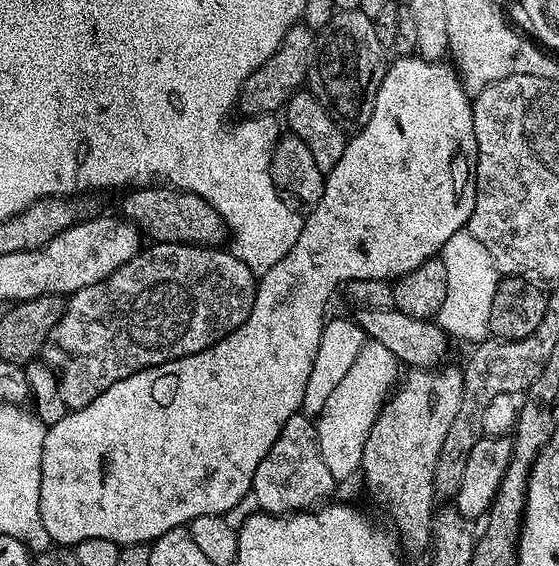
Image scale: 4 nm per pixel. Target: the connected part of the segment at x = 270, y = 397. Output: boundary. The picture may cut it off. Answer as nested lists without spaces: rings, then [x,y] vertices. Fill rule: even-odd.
[[[418,54],[405,56],[396,61],[396,64],[394,61],[388,67],[381,82],[381,90],[377,90],[377,106],[373,106],[373,118],[369,118],[365,127],[358,129],[348,139],[345,154],[341,154],[341,162],[337,162],[337,166],[333,166],[333,170],[326,173],[323,193],[317,206],[313,206],[306,213],[301,238],[293,242],[293,250],[289,250],[289,254],[285,254],[285,258],[281,258],[277,266],[273,266],[258,277],[249,318],[245,318],[245,322],[241,322],[237,330],[233,330],[225,338],[215,341],[197,354],[167,360],[164,364],[152,368],[143,368],[129,378],[113,382],[84,408],[68,411],[67,415],[61,417],[56,424],[48,427],[44,450],[41,452],[40,514],[41,522],[44,523],[51,542],[59,546],[74,546],[85,542],[85,538],[109,538],[109,542],[117,542],[121,546],[150,544],[169,530],[190,525],[191,520],[201,518],[201,514],[222,516],[237,506],[237,502],[250,492],[253,474],[257,474],[261,458],[269,454],[269,446],[277,442],[277,434],[281,434],[283,424],[289,422],[289,418],[293,418],[300,411],[314,358],[317,357],[318,344],[321,342],[325,323],[323,307],[326,306],[327,299],[339,287],[340,291],[353,280],[377,278],[391,282],[409,274],[409,270],[417,270],[421,262],[438,257],[443,251],[445,242],[449,242],[453,234],[462,232],[468,227],[475,205],[477,170],[477,138],[473,134],[472,101],[469,99],[469,93],[464,88],[458,71],[450,63],[443,60],[425,60]]]

